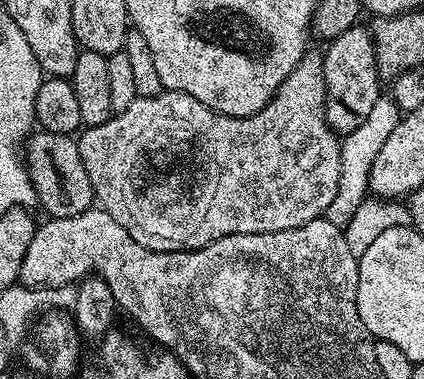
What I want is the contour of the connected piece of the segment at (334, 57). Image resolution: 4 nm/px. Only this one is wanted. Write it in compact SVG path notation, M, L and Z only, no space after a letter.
M363 24L351 26L341 36L330 39L323 50L325 72L325 116L332 130L340 136L347 135L368 119L373 104L381 96L379 65L375 63L375 40L370 29Z

